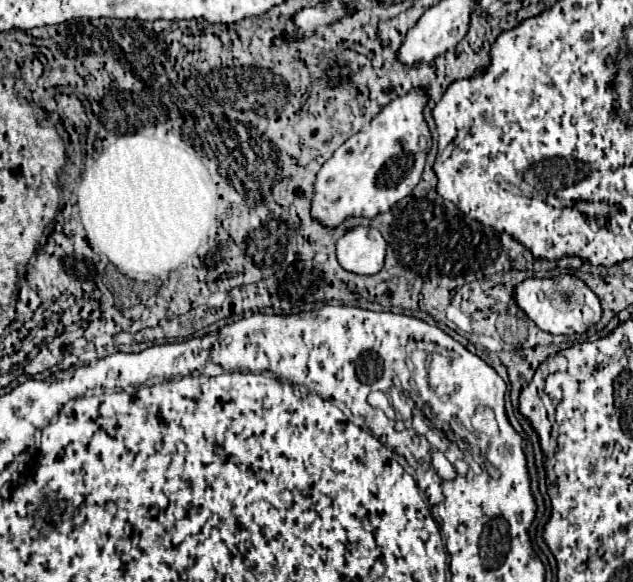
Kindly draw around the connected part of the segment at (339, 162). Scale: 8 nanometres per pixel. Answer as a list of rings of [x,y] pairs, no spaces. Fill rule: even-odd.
[[[414,88],[408,94],[384,106],[366,130],[350,136],[330,160],[324,162],[316,176],[312,216],[326,224],[338,226],[348,216],[374,218],[406,198],[420,182],[426,156],[432,148],[432,134],[424,120],[428,88]]]

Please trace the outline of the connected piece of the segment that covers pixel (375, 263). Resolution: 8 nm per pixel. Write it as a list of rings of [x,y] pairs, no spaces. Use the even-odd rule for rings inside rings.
[[[356,226],[336,242],[336,254],[344,270],[370,276],[380,272],[384,266],[386,242],[378,228]]]

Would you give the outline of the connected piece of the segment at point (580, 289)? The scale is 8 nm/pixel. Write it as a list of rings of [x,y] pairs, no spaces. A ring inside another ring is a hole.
[[[560,274],[556,278],[528,278],[514,288],[514,300],[540,330],[550,334],[582,334],[602,316],[598,296],[572,274]]]

